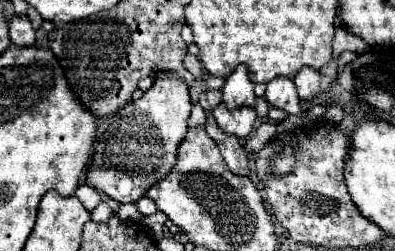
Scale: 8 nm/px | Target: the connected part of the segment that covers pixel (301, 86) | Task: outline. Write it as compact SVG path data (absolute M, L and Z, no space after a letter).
M305 66L297 72L297 76L293 80L295 80L295 86L297 86L299 98L303 102L321 94L321 74L319 74L319 70Z

